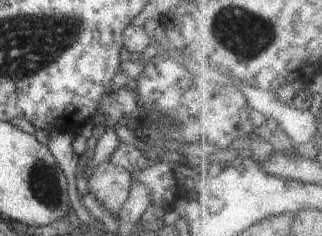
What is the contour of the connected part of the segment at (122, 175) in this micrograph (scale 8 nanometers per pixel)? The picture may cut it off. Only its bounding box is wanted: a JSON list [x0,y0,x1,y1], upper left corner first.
[87,163,132,218]

